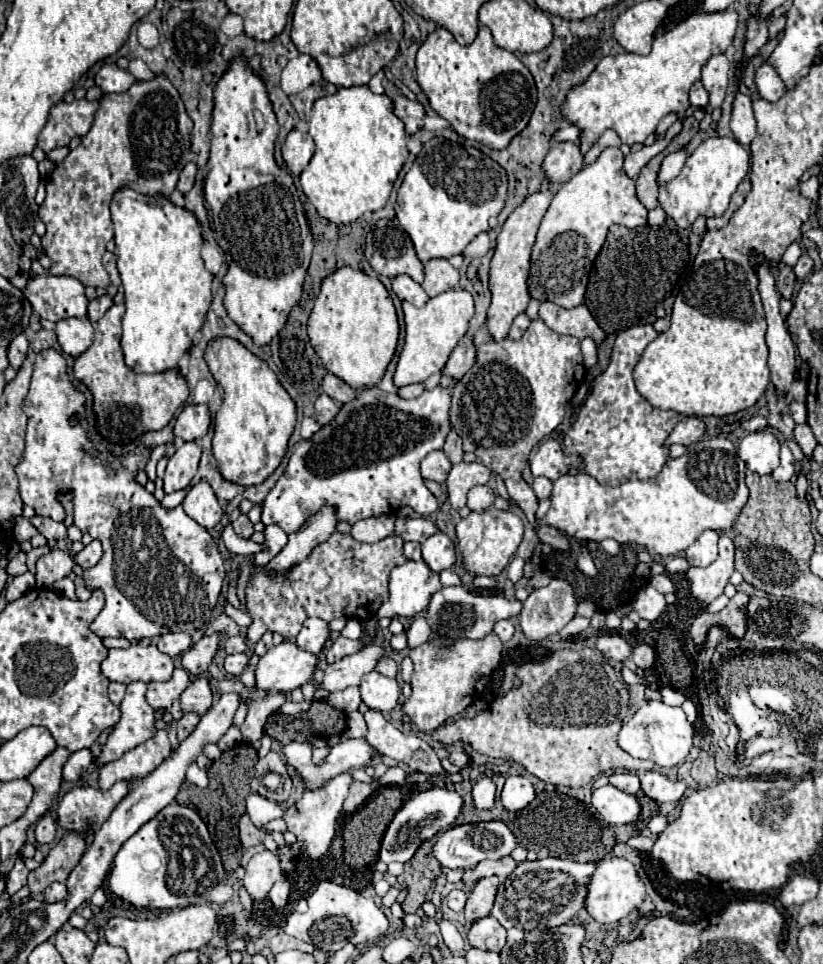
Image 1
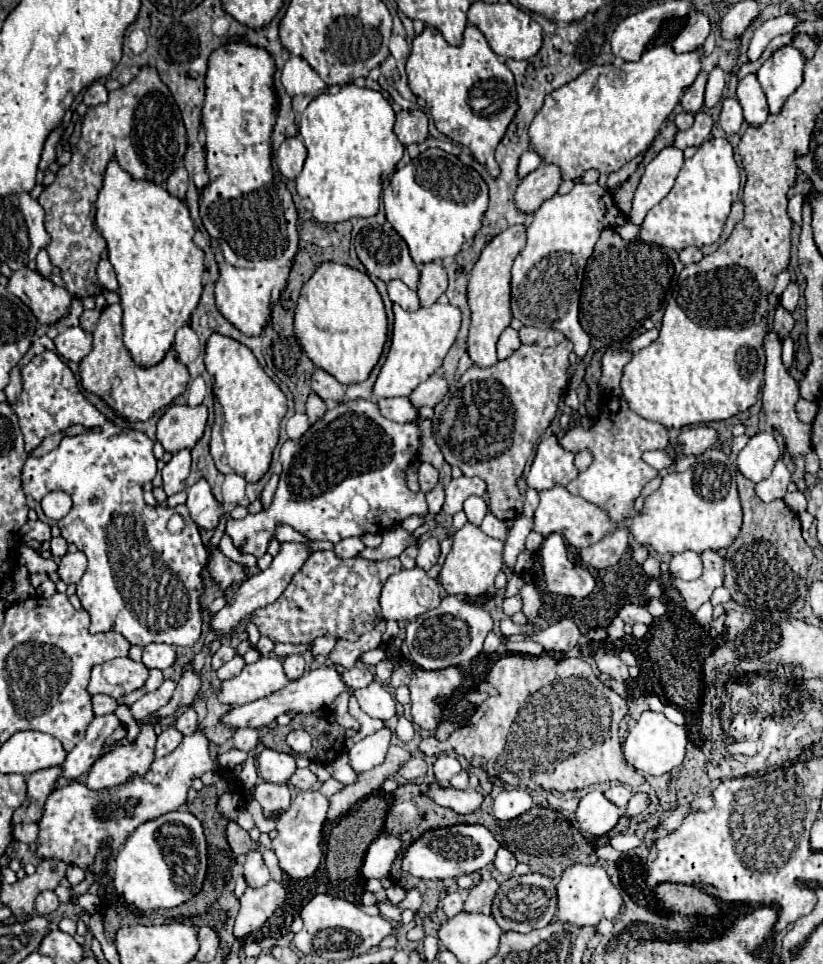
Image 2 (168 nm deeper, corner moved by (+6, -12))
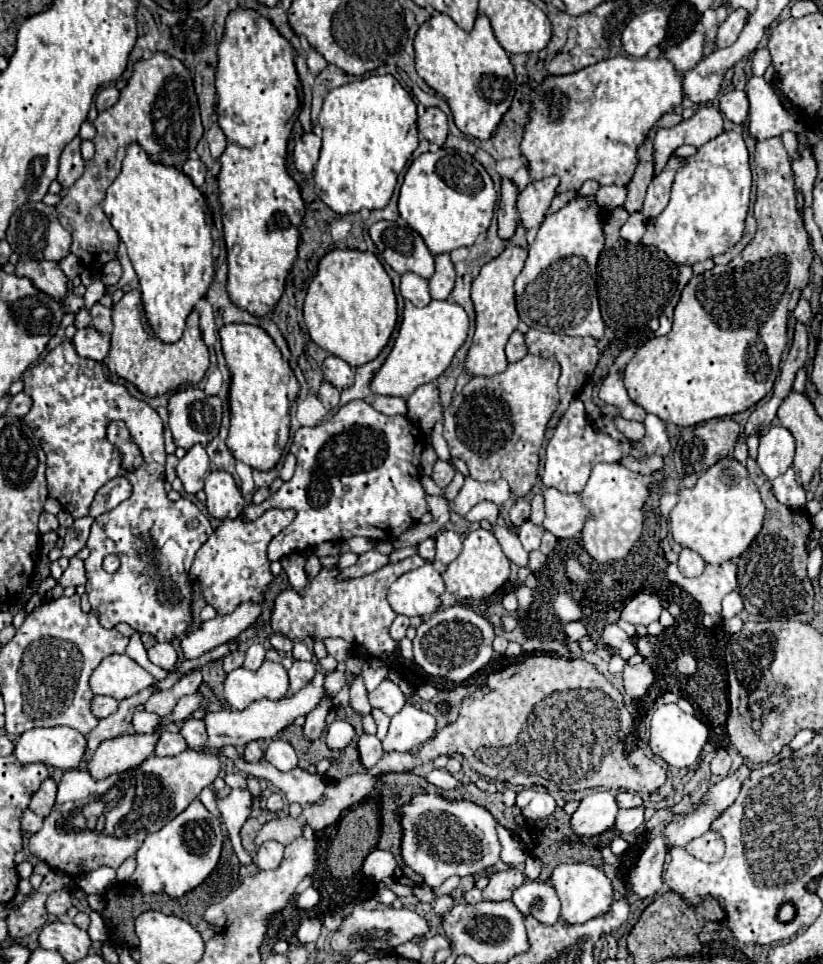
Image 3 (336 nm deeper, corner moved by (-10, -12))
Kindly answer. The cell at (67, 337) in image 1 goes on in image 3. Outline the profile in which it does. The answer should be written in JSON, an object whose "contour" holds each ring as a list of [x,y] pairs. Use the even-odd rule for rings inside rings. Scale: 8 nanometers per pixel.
{"contour":[[[96,328],[78,330],[76,336],[72,338],[72,342],[76,346],[78,356],[90,358],[90,360],[96,360],[96,362],[102,362],[108,354],[108,348],[110,348],[110,336],[106,340],[100,332],[96,332]]]}

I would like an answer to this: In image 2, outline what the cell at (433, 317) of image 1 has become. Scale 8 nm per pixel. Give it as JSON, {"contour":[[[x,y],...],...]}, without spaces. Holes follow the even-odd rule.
{"contour":[[[436,302],[430,308],[418,308],[416,312],[406,312],[398,304],[394,304],[392,344],[372,388],[372,394],[376,396],[374,400],[408,396],[420,382],[428,380],[442,366],[446,352],[454,344],[456,334],[460,330],[460,320],[460,310],[446,302]]]}

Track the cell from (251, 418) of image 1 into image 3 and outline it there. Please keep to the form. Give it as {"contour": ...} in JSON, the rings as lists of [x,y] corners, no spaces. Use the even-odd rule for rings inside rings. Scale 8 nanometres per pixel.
{"contour":[[[226,324],[220,330],[222,350],[232,374],[230,382],[230,427],[226,446],[232,456],[254,470],[272,470],[288,442],[290,408],[298,398],[300,384],[272,338],[250,324]]]}

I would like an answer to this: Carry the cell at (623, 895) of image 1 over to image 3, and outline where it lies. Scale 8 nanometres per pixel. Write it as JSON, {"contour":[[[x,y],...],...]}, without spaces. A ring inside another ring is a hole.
{"contour":[[[574,862],[574,864],[560,864],[552,878],[550,878],[552,886],[558,892],[558,898],[562,902],[562,912],[560,916],[568,922],[568,924],[584,924],[592,918],[598,918],[602,914],[606,914],[614,902],[614,888],[612,888],[612,880],[596,866],[586,864],[586,862]]]}

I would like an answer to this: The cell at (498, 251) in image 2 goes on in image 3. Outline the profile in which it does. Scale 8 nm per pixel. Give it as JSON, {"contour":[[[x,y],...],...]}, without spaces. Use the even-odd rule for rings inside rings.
{"contour":[[[508,246],[498,258],[494,258],[480,270],[478,278],[472,284],[472,302],[476,308],[476,332],[474,332],[472,348],[468,350],[468,358],[466,358],[466,370],[472,376],[494,376],[504,372],[508,366],[504,348],[510,334],[516,330],[520,322],[516,310],[514,280],[520,274],[526,258],[528,258],[526,246]]]}

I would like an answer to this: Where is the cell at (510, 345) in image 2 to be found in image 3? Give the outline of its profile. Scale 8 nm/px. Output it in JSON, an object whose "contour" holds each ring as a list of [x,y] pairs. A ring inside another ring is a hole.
{"contour":[[[516,330],[506,344],[506,356],[510,362],[516,362],[516,360],[522,360],[526,354],[528,354],[528,346],[524,342],[524,334]]]}

